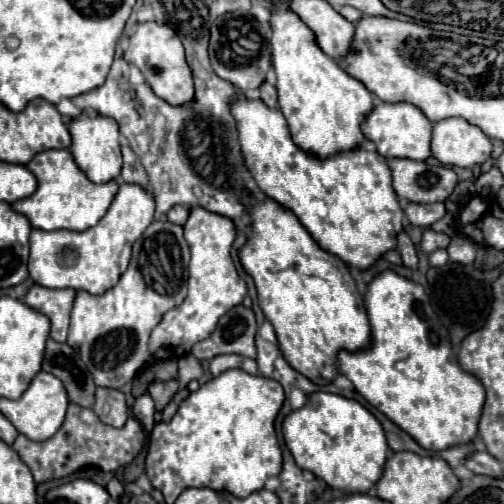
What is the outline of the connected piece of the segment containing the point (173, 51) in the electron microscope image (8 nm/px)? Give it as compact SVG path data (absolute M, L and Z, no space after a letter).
M138 23L136 33L130 37L130 45L124 51L124 59L132 65L136 65L142 75L146 77L146 83L152 87L152 91L168 101L170 105L182 105L192 99L194 85L192 85L192 73L184 59L184 47L174 33L174 29L166 23Z

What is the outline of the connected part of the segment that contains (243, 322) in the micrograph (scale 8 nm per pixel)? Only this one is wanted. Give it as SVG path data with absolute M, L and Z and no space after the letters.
M238 305L230 309L226 315L222 315L214 333L208 339L198 341L190 353L196 359L208 361L222 353L238 353L254 359L256 357L254 335L256 335L254 311L244 305Z

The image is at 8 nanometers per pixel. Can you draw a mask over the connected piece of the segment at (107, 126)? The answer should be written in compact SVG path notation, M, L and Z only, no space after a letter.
M82 113L82 117L72 117L68 123L68 131L72 137L72 145L70 151L74 155L76 165L86 173L86 177L94 183L106 183L114 177L120 175L120 167L122 167L122 155L120 155L120 135L118 135L118 123L110 117L104 115L94 115L94 117L86 117L86 113Z

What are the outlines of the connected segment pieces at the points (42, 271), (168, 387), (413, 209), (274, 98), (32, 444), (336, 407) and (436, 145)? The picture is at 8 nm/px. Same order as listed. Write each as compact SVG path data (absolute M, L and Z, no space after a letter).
M120 183L120 189L98 225L86 231L42 231L34 229L30 235L28 271L34 283L50 289L70 287L74 291L88 291L102 295L114 287L128 267L134 241L146 231L154 217L154 195L136 183Z
M170 379L170 381L166 381L166 383L154 381L154 383L148 385L148 393L150 393L150 397L154 399L158 411L162 411L162 409L168 405L168 401L172 399L172 395L174 395L176 391L178 391L178 381L176 381L176 379Z
M408 203L404 209L406 217L410 219L412 225L420 227L430 227L432 223L440 221L446 215L444 203L432 203L432 205L418 205L418 203Z
M264 83L264 85L260 87L260 99L262 99L268 107L276 107L276 103L278 103L278 93L276 93L276 89L274 89L272 85Z
M70 403L66 419L54 437L46 441L32 441L26 435L18 435L16 441L12 443L12 449L30 467L34 481L44 483L44 481L70 477L78 469L88 465L96 465L102 471L116 471L120 467L126 467L142 451L146 441L148 441L148 435L134 417L128 417L126 425L116 429L116 427L104 425L92 409Z
M320 391L310 395L302 409L284 419L282 433L298 467L314 473L340 493L368 493L374 481L378 481L378 473L382 473L382 465L390 453L378 419L358 401L334 393Z
M452 117L434 123L432 153L444 165L470 169L490 159L492 143L478 127L460 117Z

